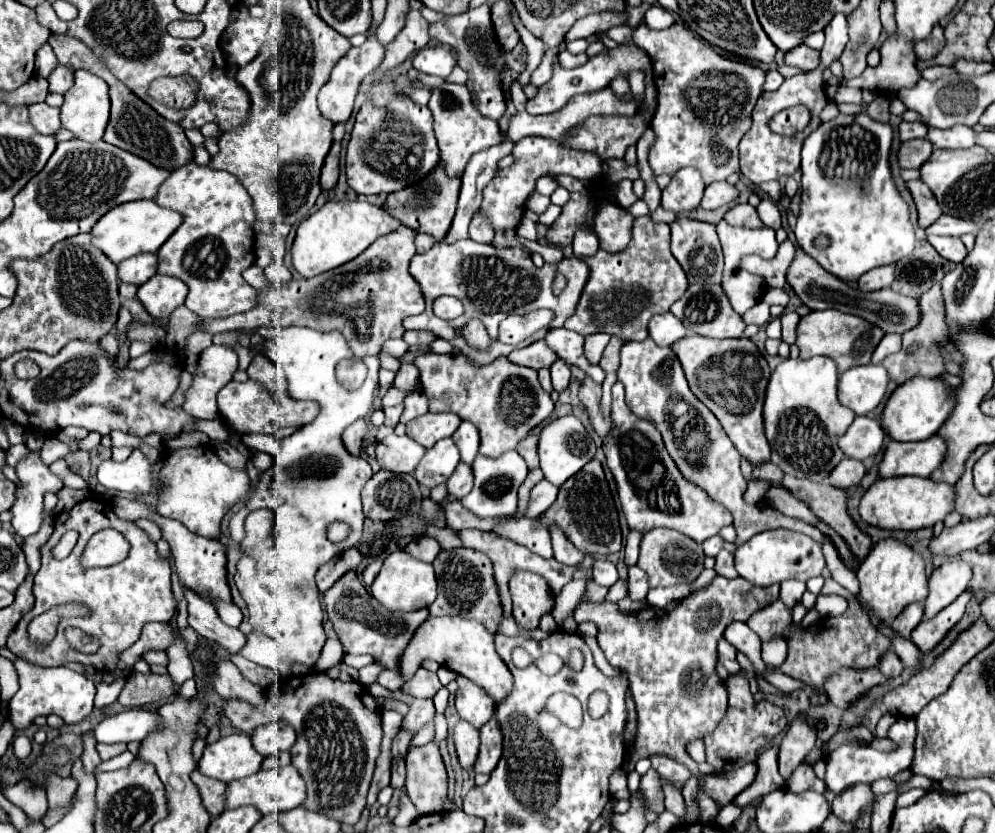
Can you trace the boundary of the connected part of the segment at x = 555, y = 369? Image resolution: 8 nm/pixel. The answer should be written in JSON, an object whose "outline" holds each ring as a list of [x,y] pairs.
{"outline":[[[556,359],[550,367],[550,373],[552,373],[552,385],[556,391],[564,391],[570,383],[570,367],[564,359]]]}

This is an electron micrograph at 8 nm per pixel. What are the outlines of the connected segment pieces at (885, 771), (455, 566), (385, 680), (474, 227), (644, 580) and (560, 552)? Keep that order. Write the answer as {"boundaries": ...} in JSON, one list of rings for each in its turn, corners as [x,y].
{"boundaries":[[[[898,717],[896,722],[891,725],[889,730],[889,738],[897,743],[897,750],[894,753],[882,753],[876,751],[874,747],[866,745],[866,743],[854,743],[854,745],[840,745],[838,749],[834,749],[832,753],[828,753],[824,757],[826,763],[826,775],[824,775],[824,783],[830,791],[834,791],[836,795],[842,793],[844,789],[864,781],[864,783],[872,783],[880,777],[894,777],[896,773],[908,769],[910,761],[914,756],[913,743],[916,738],[916,723],[912,717]]],[[[460,547],[452,551],[442,551],[432,565],[438,579],[438,597],[428,607],[430,615],[470,617],[488,627],[490,633],[496,633],[496,587],[492,575],[492,561],[480,551]]],[[[384,669],[384,671],[378,675],[376,683],[380,683],[380,685],[386,687],[386,689],[400,689],[404,681],[400,681],[400,677],[396,677],[394,673],[388,673],[388,671]]],[[[476,213],[470,223],[470,239],[478,243],[492,243],[492,237],[494,237],[494,229],[490,221],[484,219],[480,213]]],[[[640,567],[628,569],[628,597],[634,601],[644,601],[648,593],[648,575]]],[[[550,525],[552,533],[552,547],[554,547],[554,559],[564,563],[564,565],[576,565],[584,561],[584,553],[580,553],[564,535],[564,531],[558,525]]]]}

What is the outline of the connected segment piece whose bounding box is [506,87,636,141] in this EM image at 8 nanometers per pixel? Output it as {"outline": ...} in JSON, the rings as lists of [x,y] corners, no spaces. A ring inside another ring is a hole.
{"outline":[[[604,89],[604,93],[590,93],[590,95],[576,95],[572,97],[572,101],[560,111],[560,113],[550,113],[550,115],[530,115],[530,113],[518,113],[516,117],[510,119],[510,129],[508,129],[508,139],[512,141],[520,141],[524,137],[548,137],[554,141],[564,141],[566,135],[576,129],[578,125],[582,125],[588,117],[592,115],[622,115],[622,117],[634,117],[636,115],[636,103],[620,103],[616,99],[616,95],[612,93],[612,89]]]}

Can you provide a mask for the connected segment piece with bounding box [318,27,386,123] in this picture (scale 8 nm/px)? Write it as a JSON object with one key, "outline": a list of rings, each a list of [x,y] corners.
{"outline":[[[376,27],[372,29],[372,33],[368,35],[368,41],[360,47],[352,47],[334,67],[328,83],[320,89],[318,93],[318,105],[320,105],[320,113],[324,117],[330,117],[332,123],[344,123],[350,119],[352,115],[352,107],[354,107],[354,97],[358,93],[358,85],[360,81],[370,75],[372,71],[376,71],[376,67],[380,67],[380,63],[384,61],[384,53],[386,53],[386,45],[378,41],[376,37]]]}

